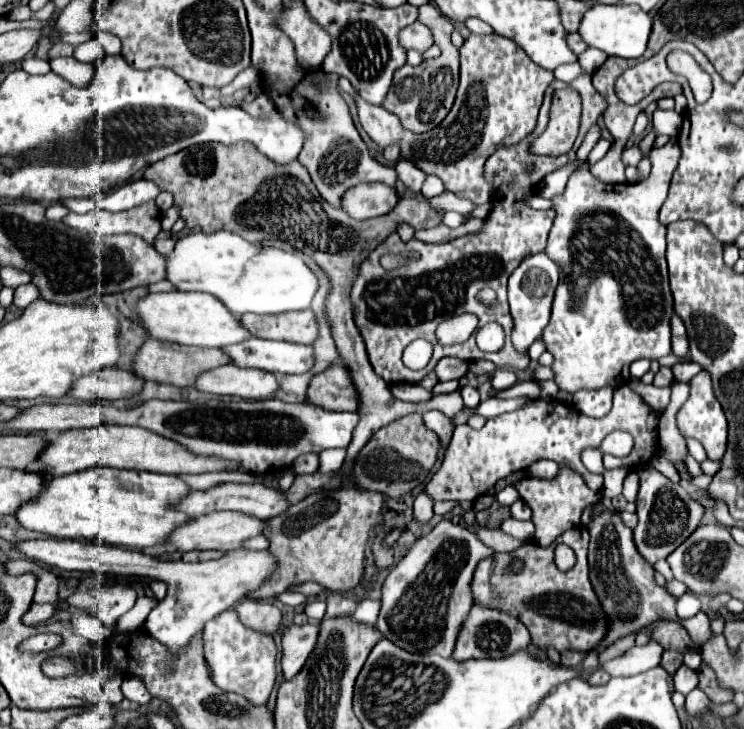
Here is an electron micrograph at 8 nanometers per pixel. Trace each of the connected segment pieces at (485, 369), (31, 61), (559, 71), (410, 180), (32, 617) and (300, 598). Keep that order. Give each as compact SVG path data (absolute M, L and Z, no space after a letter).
M474 360L474 362L470 362L470 370L474 374L492 374L496 370L496 366L488 360Z
M26 58L22 62L22 70L28 72L28 74L46 74L50 70L50 64L48 60L40 60L40 58Z
M572 62L572 64L564 64L564 66L558 66L558 68L554 70L554 76L556 76L558 80L570 82L570 80L572 80L572 78L576 78L580 72L582 72L580 64L578 64L578 62Z
M408 160L398 162L394 168L396 168L398 178L400 178L410 190L420 192L420 186L422 186L422 182L424 182L424 178L426 178L426 174L424 174L420 168L416 168L414 164L410 164Z
M32 604L32 608L24 616L24 622L30 626L36 626L46 620L50 620L50 604Z
M285 592L279 595L277 599L285 605L295 607L304 604L307 600L307 596L301 593Z

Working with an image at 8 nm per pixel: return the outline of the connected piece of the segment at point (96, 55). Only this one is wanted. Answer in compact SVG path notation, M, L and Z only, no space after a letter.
M86 40L86 42L82 42L80 46L74 48L72 56L78 62L92 62L92 64L96 64L98 60L104 58L104 48L100 46L98 40Z

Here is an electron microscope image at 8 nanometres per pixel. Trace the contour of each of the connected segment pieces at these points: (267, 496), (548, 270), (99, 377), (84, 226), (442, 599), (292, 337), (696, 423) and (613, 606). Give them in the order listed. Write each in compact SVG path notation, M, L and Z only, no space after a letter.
M218 484L206 492L192 490L192 496L188 496L188 500L184 500L184 504L180 504L180 508L184 508L194 518L200 514L216 512L216 510L238 510L238 512L248 512L248 514L262 518L262 520L270 520L274 516L280 516L290 506L292 504L284 492L278 492L276 488L268 488L262 484Z
M546 252L528 256L508 278L508 302L514 318L512 344L518 352L526 352L530 344L542 336L542 330L550 320L550 308L558 280L560 280L560 266L552 258L548 258Z
M104 368L100 372L92 372L92 376L84 376L76 382L70 396L82 402L110 402L120 398L136 398L144 388L144 380L134 376L132 372L120 368Z
M142 204L124 212L108 212L102 208L96 208L84 216L78 216L70 212L62 218L62 222L70 228L76 228L80 232L88 234L136 234L148 244L154 242L154 238L160 232L160 212L156 204Z
M442 518L426 536L416 540L412 548L400 558L400 562L390 570L388 578L382 584L382 606L378 614L376 628L384 638L392 640L396 646L410 654L438 654L442 658L450 658L456 632L472 608L472 578L480 560L492 558L494 550L488 548L476 534L460 524L452 524L450 518Z
M311 308L294 310L276 316L242 316L244 326L252 332L252 336L260 338L276 338L296 344L314 344L318 338L318 320Z
M702 370L698 376L694 376L694 378L690 380L690 398L688 398L686 404L678 410L676 420L678 420L680 432L682 432L684 436L696 438L696 440L704 446L708 458L712 458L712 460L722 460L722 456L724 456L724 452L726 452L726 446L728 446L728 420L726 420L726 416L724 416L724 410L722 410L720 402L716 400L716 396L714 396L714 392L712 392L712 378L708 376L708 372Z
M618 508L602 510L600 514L592 516L592 520L586 524L590 532L590 550L588 550L588 564L590 564L590 580L600 596L600 602L604 604L604 610L608 612L608 620L612 620L612 628L608 630L608 640L600 644L600 648L606 648L614 640L638 632L640 628L656 622L656 620L670 620L676 622L676 600L654 582L654 568L648 564L636 544L632 530L624 526L620 518Z

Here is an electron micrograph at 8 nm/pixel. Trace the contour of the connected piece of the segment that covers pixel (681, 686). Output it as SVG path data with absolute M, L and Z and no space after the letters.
M682 664L674 674L674 690L686 696L696 686L698 686L698 674L694 670L690 670L686 664Z

